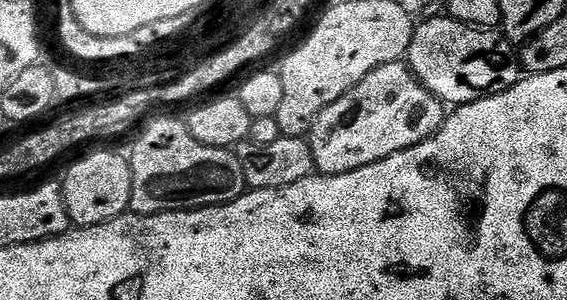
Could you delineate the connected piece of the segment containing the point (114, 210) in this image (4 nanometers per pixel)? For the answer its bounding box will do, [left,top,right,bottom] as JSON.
[62,153,131,226]

